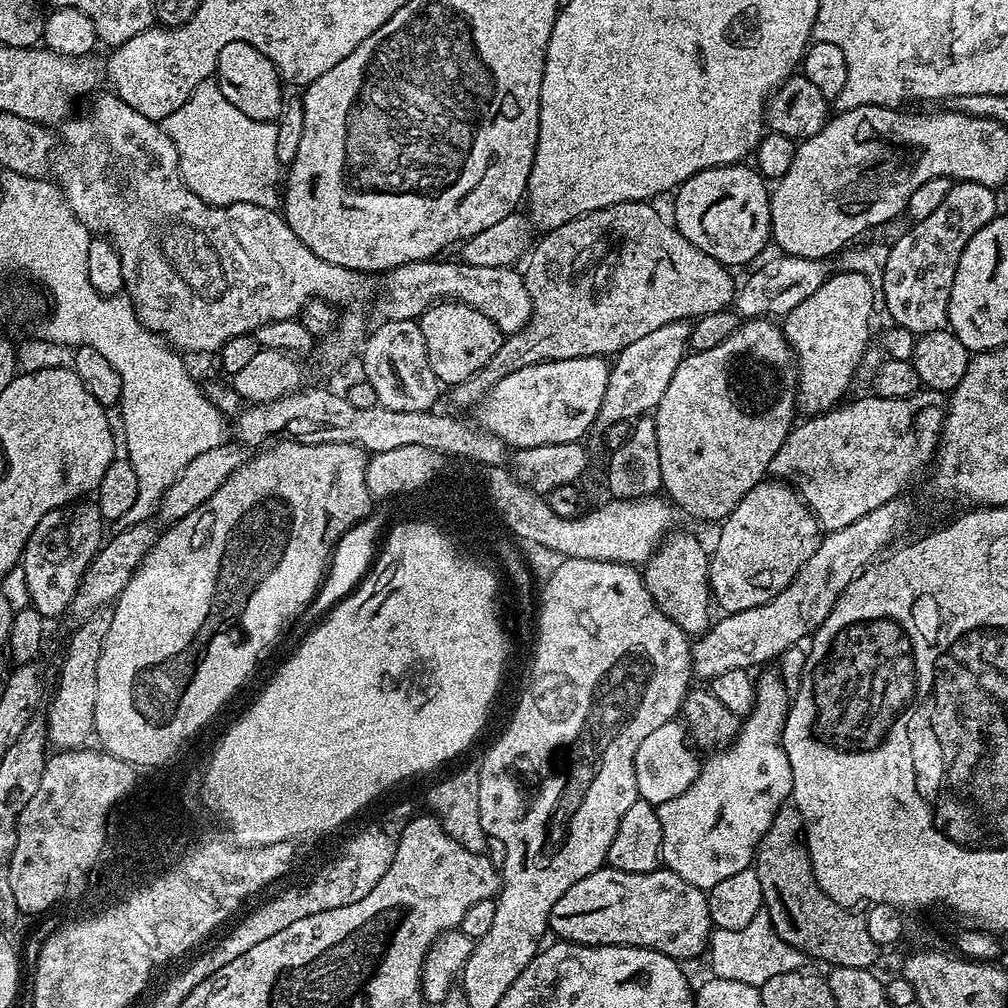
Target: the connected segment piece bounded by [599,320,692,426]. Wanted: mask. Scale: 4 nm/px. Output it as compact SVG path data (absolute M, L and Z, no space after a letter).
M687 320L670 322L638 338L638 342L630 342L626 350L616 353L608 369L606 394L602 397L599 418L601 425L632 422L655 410L662 394L666 394L670 378L674 378L674 370L678 370L678 366L684 361L691 330L692 324Z

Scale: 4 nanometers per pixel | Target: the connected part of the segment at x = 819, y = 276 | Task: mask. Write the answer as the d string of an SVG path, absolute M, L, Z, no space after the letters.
M781 255L774 262L766 262L757 267L757 272L748 276L745 284L741 283L736 289L734 312L740 318L783 318L788 315L794 306L806 302L818 286L827 282L833 275L828 260L815 260L814 258L802 258L801 256Z

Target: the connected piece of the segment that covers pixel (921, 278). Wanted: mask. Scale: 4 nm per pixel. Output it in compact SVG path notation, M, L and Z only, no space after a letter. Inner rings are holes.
M961 180L953 183L950 194L946 194L934 214L915 221L909 232L908 229L901 231L891 241L886 258L883 300L895 327L917 334L948 328L950 290L954 286L958 258L962 258L966 242L998 215L996 195L993 189L978 182Z

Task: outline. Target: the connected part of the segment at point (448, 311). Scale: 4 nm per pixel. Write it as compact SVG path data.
M437 302L418 317L422 338L426 338L426 358L430 358L430 370L440 379L441 385L451 386L466 382L470 374L482 370L494 354L498 354L502 334L486 314L478 314L465 304Z

